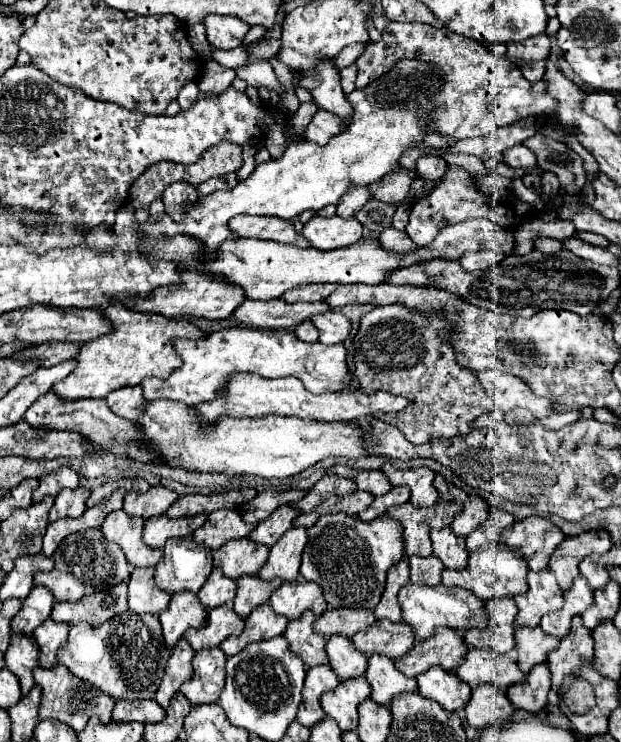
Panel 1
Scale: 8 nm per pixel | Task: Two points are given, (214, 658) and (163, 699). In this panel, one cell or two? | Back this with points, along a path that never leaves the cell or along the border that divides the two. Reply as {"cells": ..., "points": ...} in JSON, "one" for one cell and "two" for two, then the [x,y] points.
{"cells":"two","points":[[180,692],[181,685],[189,681],[189,679],[191,679],[191,677],[193,676],[194,669],[192,666],[192,660],[196,652]]}

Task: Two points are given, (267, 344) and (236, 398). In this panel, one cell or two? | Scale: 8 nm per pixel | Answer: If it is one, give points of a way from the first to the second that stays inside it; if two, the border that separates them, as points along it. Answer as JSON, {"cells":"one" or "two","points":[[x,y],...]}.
{"cells":"two","points":[[198,405],[214,401],[226,394],[229,379],[234,374],[250,373],[272,380],[290,376],[294,377]]}

